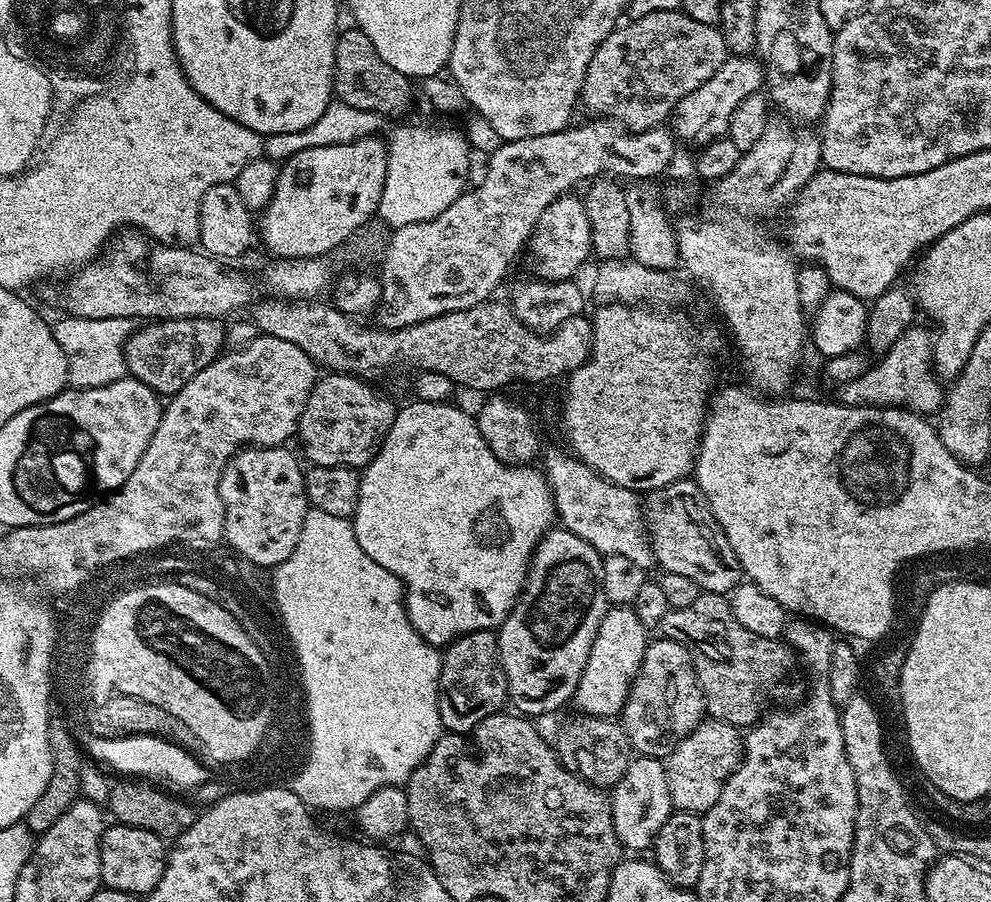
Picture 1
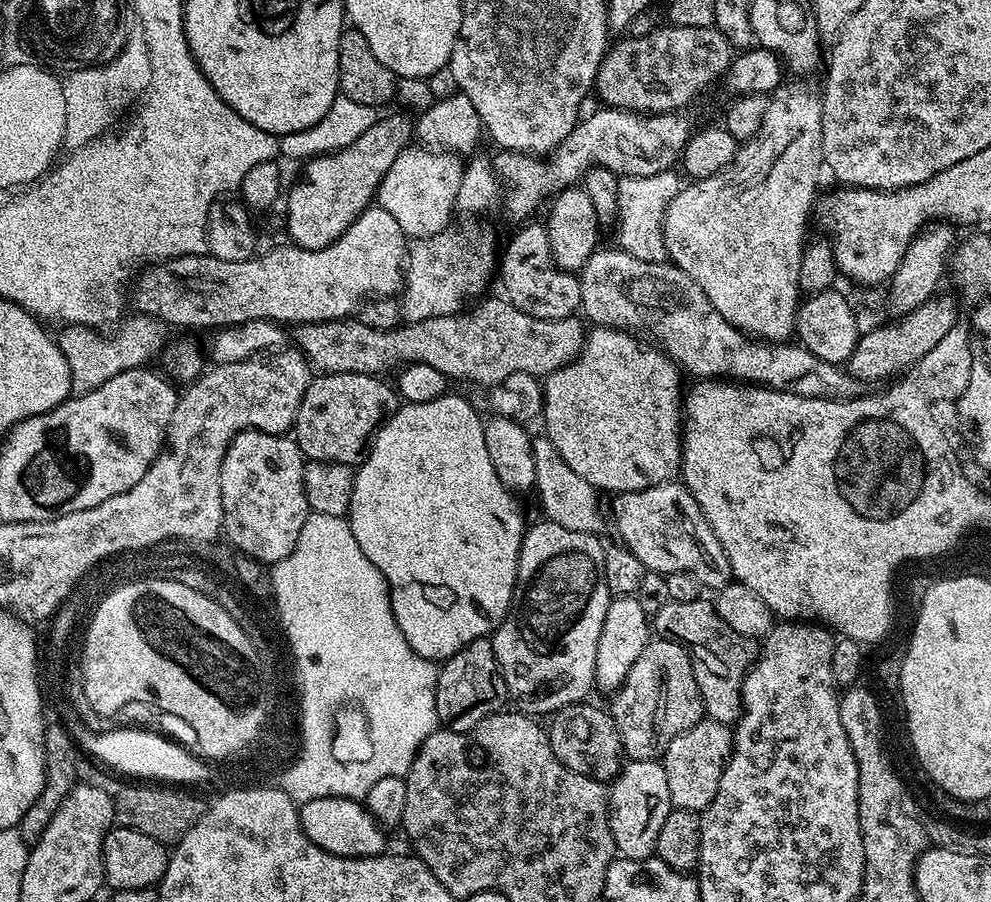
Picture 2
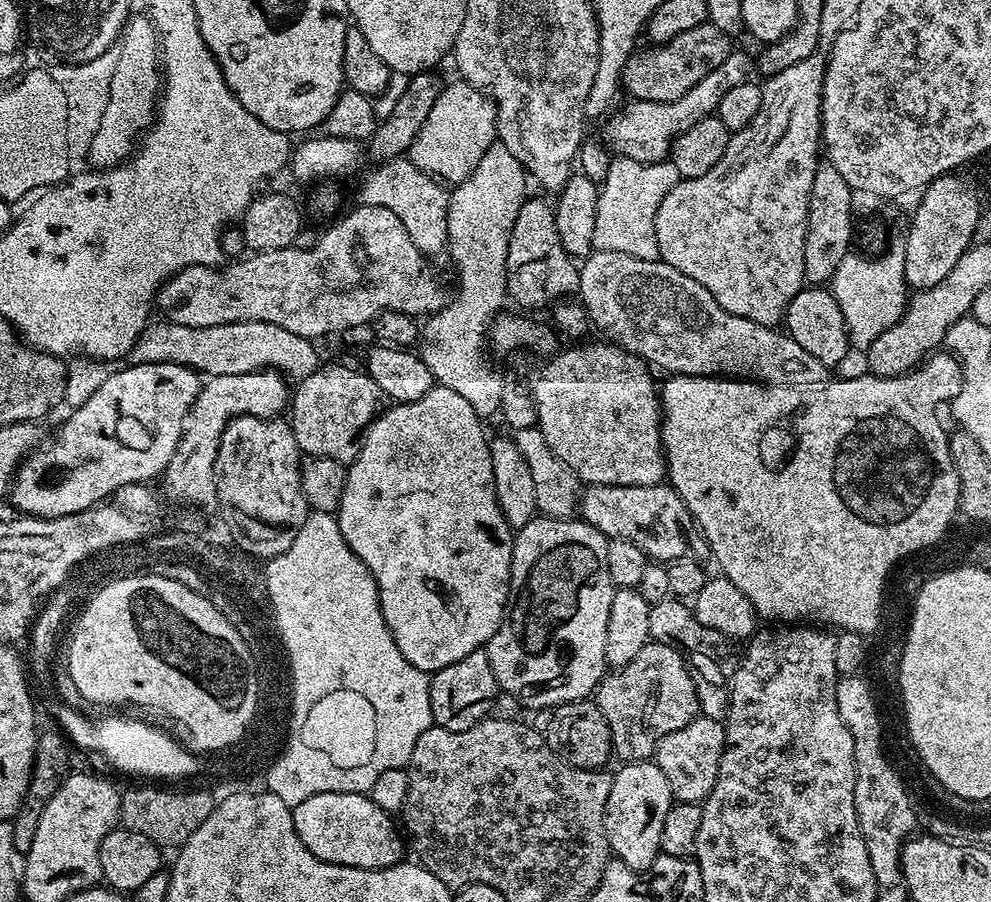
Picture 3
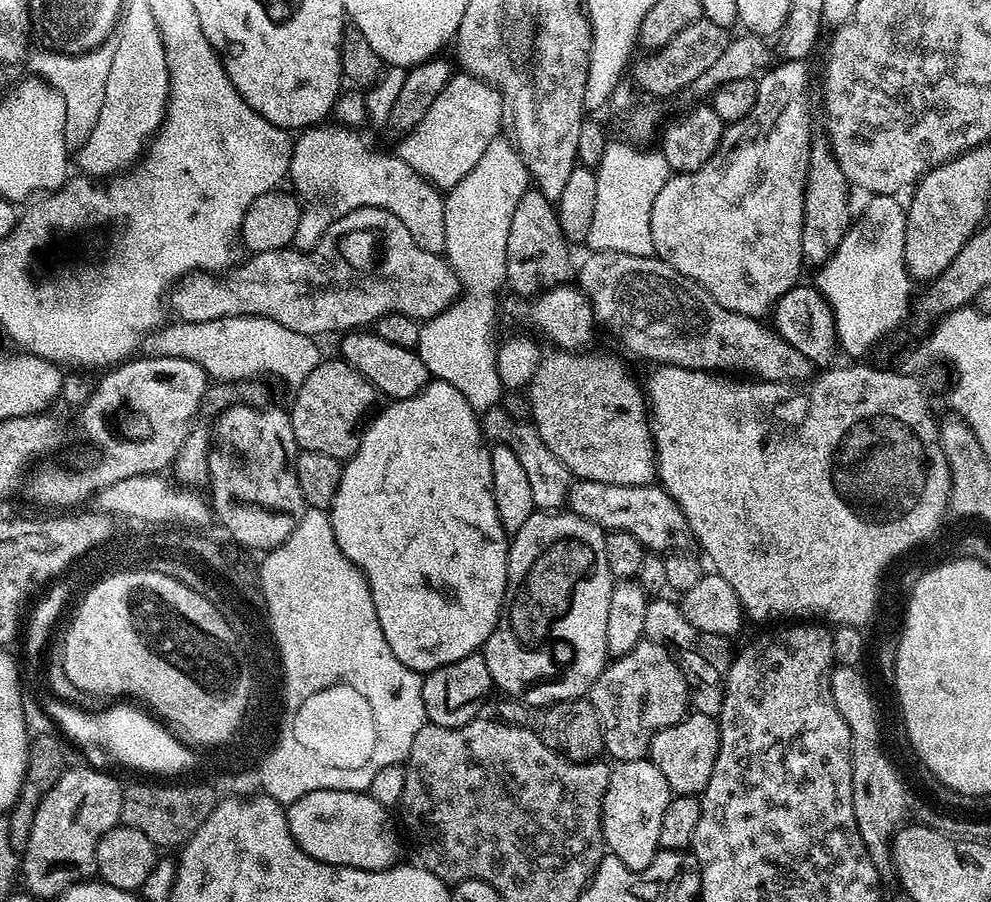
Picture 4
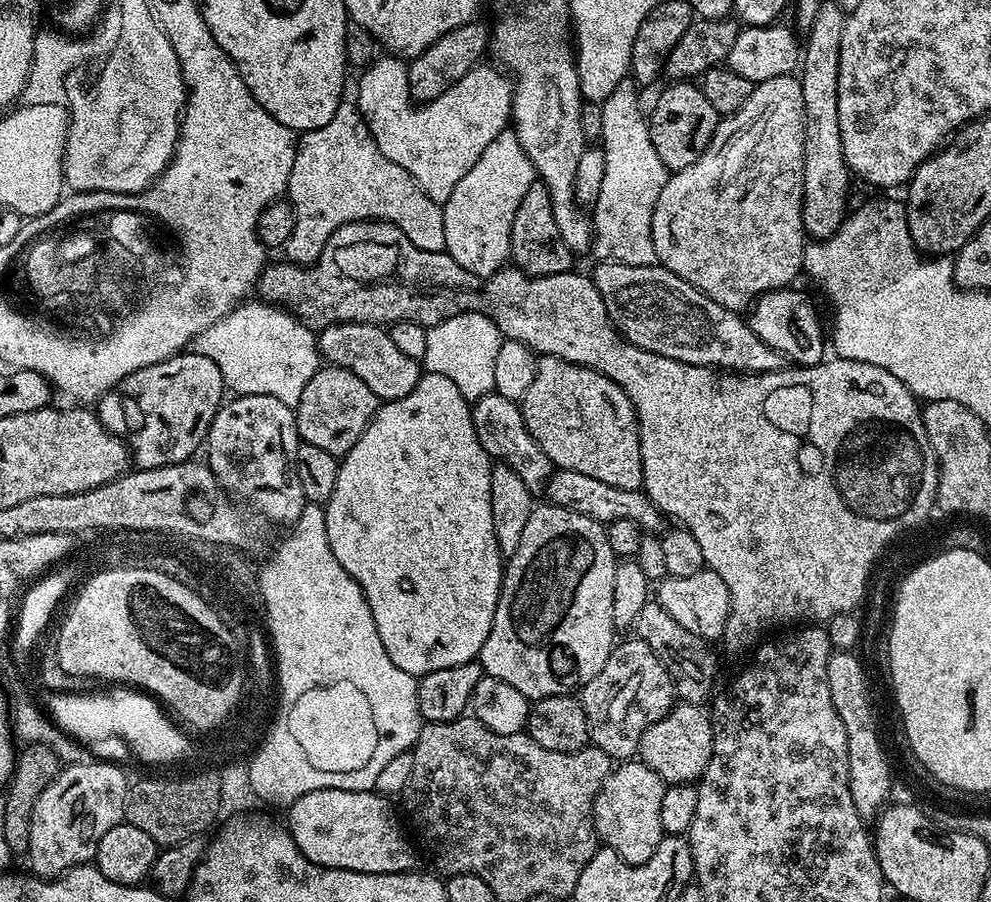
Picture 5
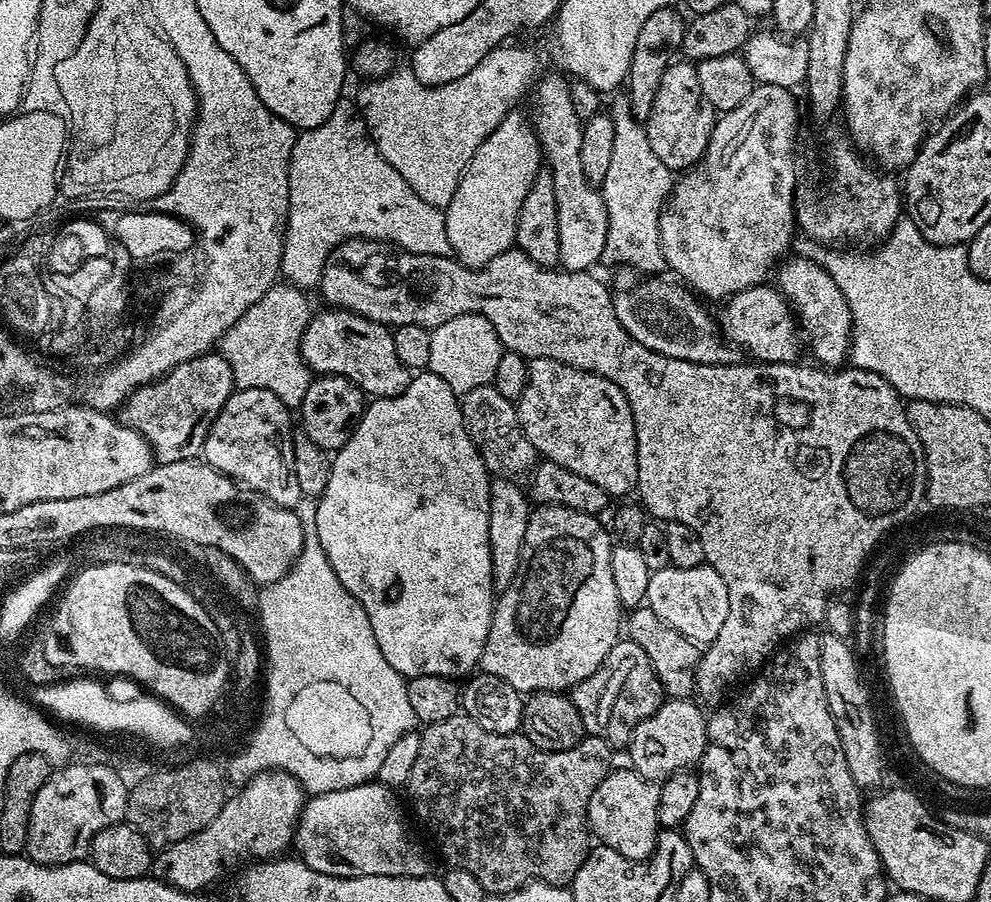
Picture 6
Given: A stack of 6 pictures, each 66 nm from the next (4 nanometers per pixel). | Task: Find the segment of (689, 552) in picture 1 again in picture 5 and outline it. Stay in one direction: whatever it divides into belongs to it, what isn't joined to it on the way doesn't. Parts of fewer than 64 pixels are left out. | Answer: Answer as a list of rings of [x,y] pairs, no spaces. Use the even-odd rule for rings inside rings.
[[[562,468],[553,471],[552,477],[548,480],[546,496],[551,503],[574,510],[578,514],[586,514],[586,518],[594,518],[601,522],[629,520],[648,534],[659,533],[666,524],[665,517],[654,506],[654,502],[650,502],[643,490],[618,490],[614,486],[606,486],[606,482],[598,482],[598,478],[578,474],[578,470]]]

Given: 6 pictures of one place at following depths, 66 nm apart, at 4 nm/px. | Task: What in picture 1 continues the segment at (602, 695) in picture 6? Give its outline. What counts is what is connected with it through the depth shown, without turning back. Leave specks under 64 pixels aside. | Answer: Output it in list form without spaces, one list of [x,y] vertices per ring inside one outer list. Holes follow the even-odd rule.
[[[667,638],[659,639],[649,643],[618,720],[626,730],[626,738],[630,738],[633,753],[667,758],[678,742],[705,720],[706,709],[704,691],[698,682],[688,645]]]

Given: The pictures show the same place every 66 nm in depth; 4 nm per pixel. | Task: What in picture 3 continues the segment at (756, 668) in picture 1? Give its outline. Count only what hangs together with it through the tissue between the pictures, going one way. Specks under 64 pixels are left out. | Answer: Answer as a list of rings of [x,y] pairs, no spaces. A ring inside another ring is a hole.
[[[669,598],[650,607],[650,637],[657,644],[677,648],[688,661],[688,667],[696,682],[696,693],[700,712],[705,716],[723,721],[728,710],[728,689],[724,659],[728,656],[730,641],[728,637],[702,626],[692,614],[692,609],[683,599]]]

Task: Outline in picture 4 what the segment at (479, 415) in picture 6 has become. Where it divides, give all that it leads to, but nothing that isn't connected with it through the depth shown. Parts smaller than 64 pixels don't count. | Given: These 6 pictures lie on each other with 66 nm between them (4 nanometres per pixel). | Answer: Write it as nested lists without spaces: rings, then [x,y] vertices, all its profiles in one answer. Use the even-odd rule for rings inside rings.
[[[504,406],[489,408],[479,417],[480,428],[484,431],[485,441],[491,442],[493,445],[501,444],[510,450],[514,450],[518,462],[522,462],[522,470],[526,470],[526,478],[530,481],[530,495],[534,498],[537,509],[563,509],[568,499],[570,483],[568,468],[554,454],[554,450],[550,450],[550,446],[546,446],[546,442],[542,442],[535,424],[527,419],[524,420],[515,420],[504,409]]]

